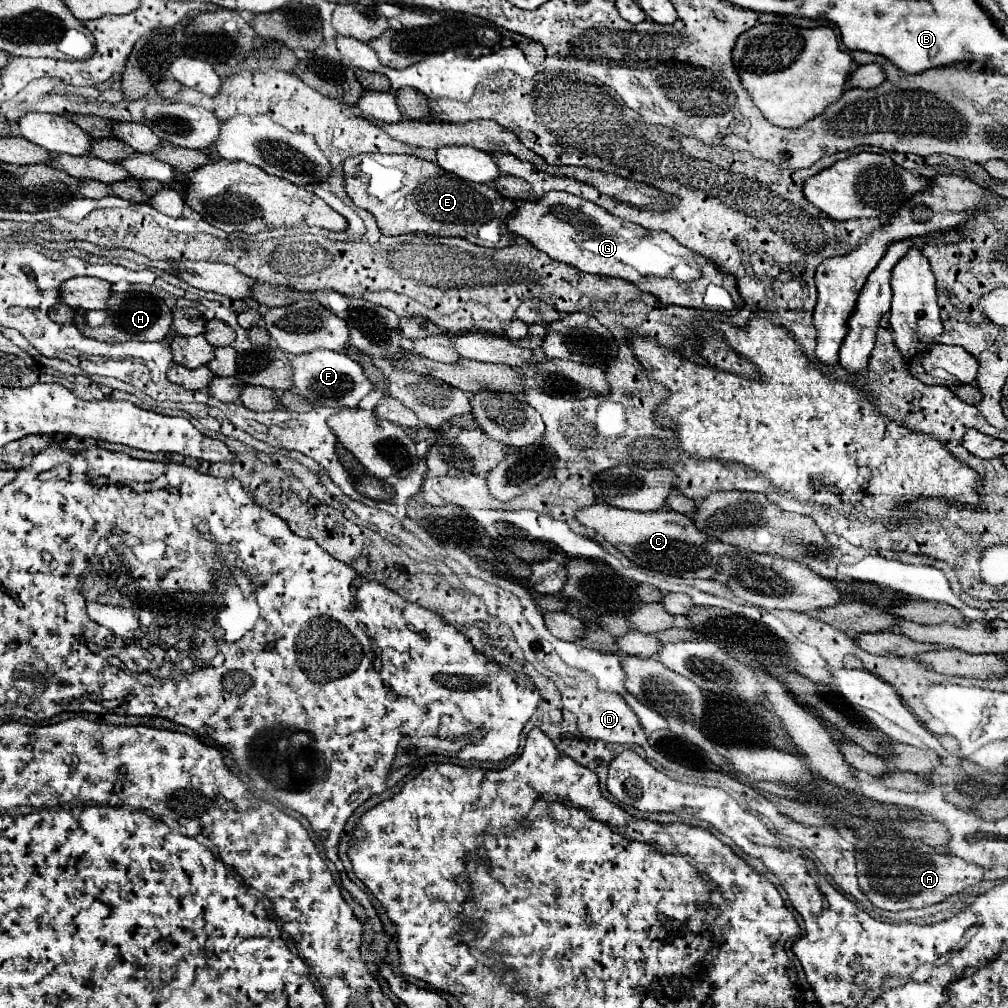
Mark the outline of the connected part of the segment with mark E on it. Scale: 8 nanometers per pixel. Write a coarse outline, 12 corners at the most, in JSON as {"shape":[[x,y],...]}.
{"shape":[[410,154],[344,160],[344,190],[382,234],[476,242],[516,208]]}

